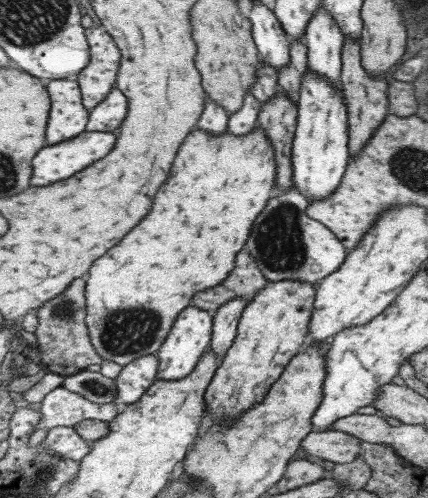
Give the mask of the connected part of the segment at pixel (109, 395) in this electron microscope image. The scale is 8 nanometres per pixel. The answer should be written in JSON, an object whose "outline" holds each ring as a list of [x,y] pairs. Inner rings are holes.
{"outline":[[[86,369],[77,374],[64,377],[61,386],[68,392],[76,393],[95,404],[113,402],[116,396],[113,379]]]}

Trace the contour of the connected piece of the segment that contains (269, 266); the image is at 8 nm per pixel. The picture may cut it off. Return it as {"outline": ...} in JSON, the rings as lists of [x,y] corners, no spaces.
{"outline":[[[297,186],[281,190],[269,197],[265,210],[261,210],[257,220],[244,242],[244,250],[249,253],[257,268],[267,281],[299,280],[317,285],[321,278],[335,272],[345,260],[346,248],[333,233],[320,222],[305,213],[308,201],[297,192]]]}

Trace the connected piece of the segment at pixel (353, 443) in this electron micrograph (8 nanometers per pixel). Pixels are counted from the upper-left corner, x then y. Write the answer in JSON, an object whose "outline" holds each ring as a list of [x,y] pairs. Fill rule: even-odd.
{"outline":[[[312,430],[301,440],[300,446],[307,455],[315,456],[334,464],[353,463],[361,455],[360,440],[347,433],[329,430],[317,432]]]}

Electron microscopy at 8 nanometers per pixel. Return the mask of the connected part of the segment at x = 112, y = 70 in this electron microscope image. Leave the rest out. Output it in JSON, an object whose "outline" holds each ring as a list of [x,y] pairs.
{"outline":[[[84,28],[84,33],[89,60],[73,78],[78,82],[81,104],[90,109],[101,102],[115,84],[119,50],[101,28]]]}

